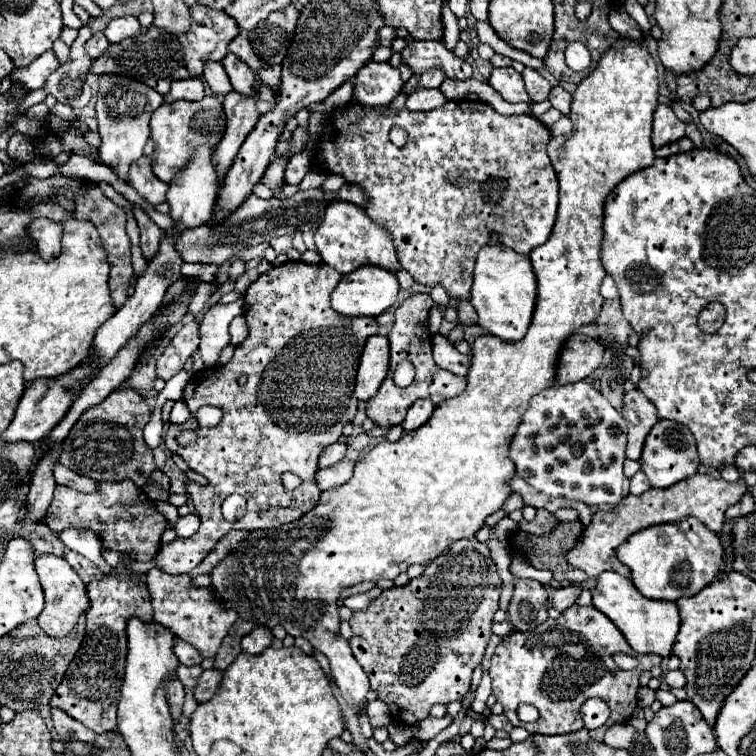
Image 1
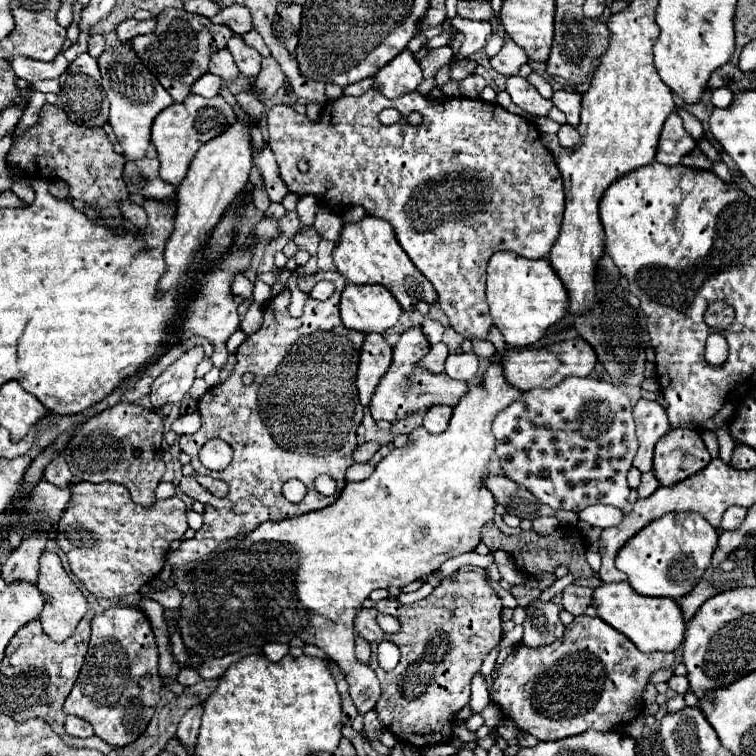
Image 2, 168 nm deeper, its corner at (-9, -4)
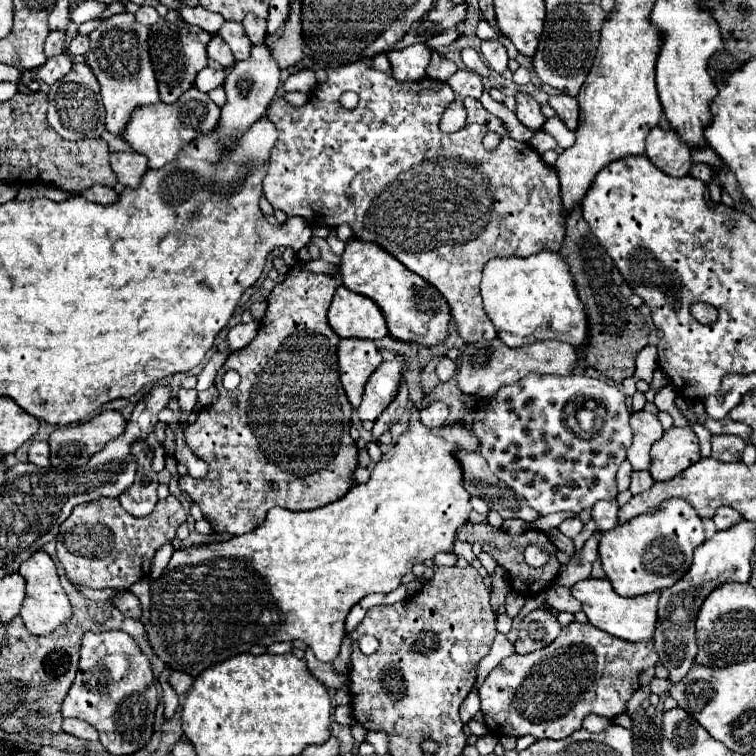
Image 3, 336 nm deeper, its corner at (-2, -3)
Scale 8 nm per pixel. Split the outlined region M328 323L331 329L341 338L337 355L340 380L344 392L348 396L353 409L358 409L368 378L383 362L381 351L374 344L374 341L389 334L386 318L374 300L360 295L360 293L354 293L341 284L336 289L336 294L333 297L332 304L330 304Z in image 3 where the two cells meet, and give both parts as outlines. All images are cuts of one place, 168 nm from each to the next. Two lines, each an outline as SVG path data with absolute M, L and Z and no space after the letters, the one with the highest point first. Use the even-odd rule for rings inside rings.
M338 286L328 311L328 323L340 338L375 341L388 335L388 324L380 307L370 299Z
M341 338L337 355L344 392L358 409L368 378L383 362L381 351L370 339Z

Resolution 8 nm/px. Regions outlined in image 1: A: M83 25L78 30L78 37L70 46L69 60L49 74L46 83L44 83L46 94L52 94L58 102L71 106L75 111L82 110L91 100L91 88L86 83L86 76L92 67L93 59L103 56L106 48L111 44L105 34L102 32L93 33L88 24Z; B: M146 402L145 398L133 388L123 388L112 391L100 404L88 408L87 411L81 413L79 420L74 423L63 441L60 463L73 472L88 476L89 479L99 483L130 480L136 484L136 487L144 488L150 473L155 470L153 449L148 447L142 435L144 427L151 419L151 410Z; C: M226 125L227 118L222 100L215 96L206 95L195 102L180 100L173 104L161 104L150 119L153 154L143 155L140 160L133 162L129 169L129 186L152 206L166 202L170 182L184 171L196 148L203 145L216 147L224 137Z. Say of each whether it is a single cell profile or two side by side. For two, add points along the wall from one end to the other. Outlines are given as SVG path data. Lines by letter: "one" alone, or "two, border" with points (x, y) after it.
A: two, border (93, 33), (84, 45), (85, 52), (92, 59)
B: one
C: two, border (151, 156), (151, 170), (168, 184)

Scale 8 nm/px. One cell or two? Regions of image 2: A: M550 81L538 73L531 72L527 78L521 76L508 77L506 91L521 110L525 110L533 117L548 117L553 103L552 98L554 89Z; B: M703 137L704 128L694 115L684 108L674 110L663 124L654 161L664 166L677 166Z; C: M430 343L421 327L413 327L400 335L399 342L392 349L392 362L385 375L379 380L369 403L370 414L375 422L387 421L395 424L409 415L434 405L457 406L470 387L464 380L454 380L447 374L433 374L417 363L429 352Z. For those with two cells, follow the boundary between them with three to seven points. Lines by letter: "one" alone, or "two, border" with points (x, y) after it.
A: two, border (526, 78), (545, 98), (549, 99)
B: two, border (677, 110), (684, 130), (697, 143)
C: one

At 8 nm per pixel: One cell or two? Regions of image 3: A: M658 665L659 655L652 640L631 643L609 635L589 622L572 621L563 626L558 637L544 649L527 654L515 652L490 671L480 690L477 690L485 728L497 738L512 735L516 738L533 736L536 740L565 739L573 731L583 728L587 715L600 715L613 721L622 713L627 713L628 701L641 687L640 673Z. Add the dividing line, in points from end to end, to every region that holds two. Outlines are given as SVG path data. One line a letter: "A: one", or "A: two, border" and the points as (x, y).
A: one

